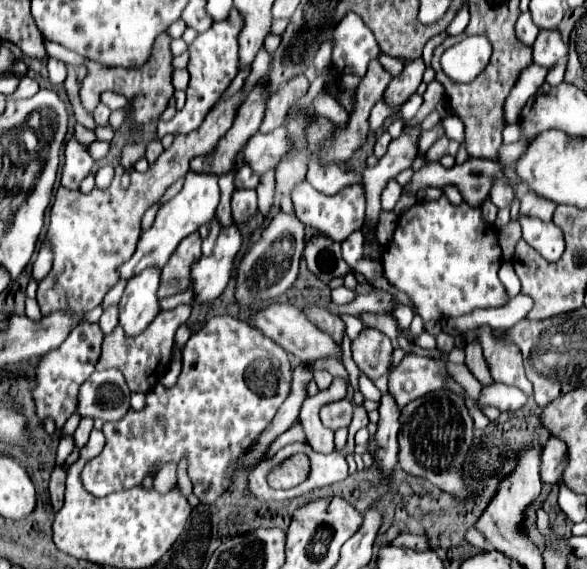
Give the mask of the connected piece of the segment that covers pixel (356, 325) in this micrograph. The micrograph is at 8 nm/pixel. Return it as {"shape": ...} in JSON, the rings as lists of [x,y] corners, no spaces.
{"shape":[[[339,315],[343,321],[345,321],[345,331],[347,331],[347,335],[353,339],[353,337],[357,337],[357,333],[363,329],[363,323],[359,317],[355,317],[355,315]]]}

